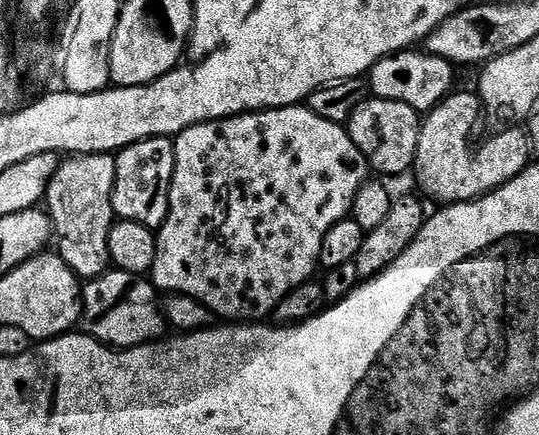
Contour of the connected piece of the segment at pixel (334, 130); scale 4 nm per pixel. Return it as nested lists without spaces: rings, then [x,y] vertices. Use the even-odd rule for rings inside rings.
[[[298,105],[295,107],[275,107],[263,111],[255,111],[243,115],[233,115],[229,119],[216,119],[210,123],[197,123],[193,127],[189,127],[186,131],[182,131],[176,136],[173,152],[175,153],[175,169],[173,170],[173,180],[171,181],[171,189],[169,190],[169,212],[165,218],[164,225],[156,232],[157,236],[157,256],[155,257],[155,265],[151,272],[151,282],[158,292],[172,293],[175,295],[190,295],[199,300],[203,305],[207,305],[213,310],[214,316],[223,318],[225,321],[265,321],[276,312],[279,301],[283,301],[283,297],[287,297],[287,293],[291,293],[299,285],[310,282],[314,278],[313,270],[318,270],[321,261],[321,250],[323,249],[323,237],[327,237],[327,233],[337,224],[340,219],[346,218],[352,212],[353,202],[359,193],[359,189],[370,178],[371,168],[368,160],[363,158],[361,151],[355,145],[355,141],[349,135],[348,130],[342,124],[335,121],[327,121],[327,117],[319,117],[310,111],[308,106]]]

